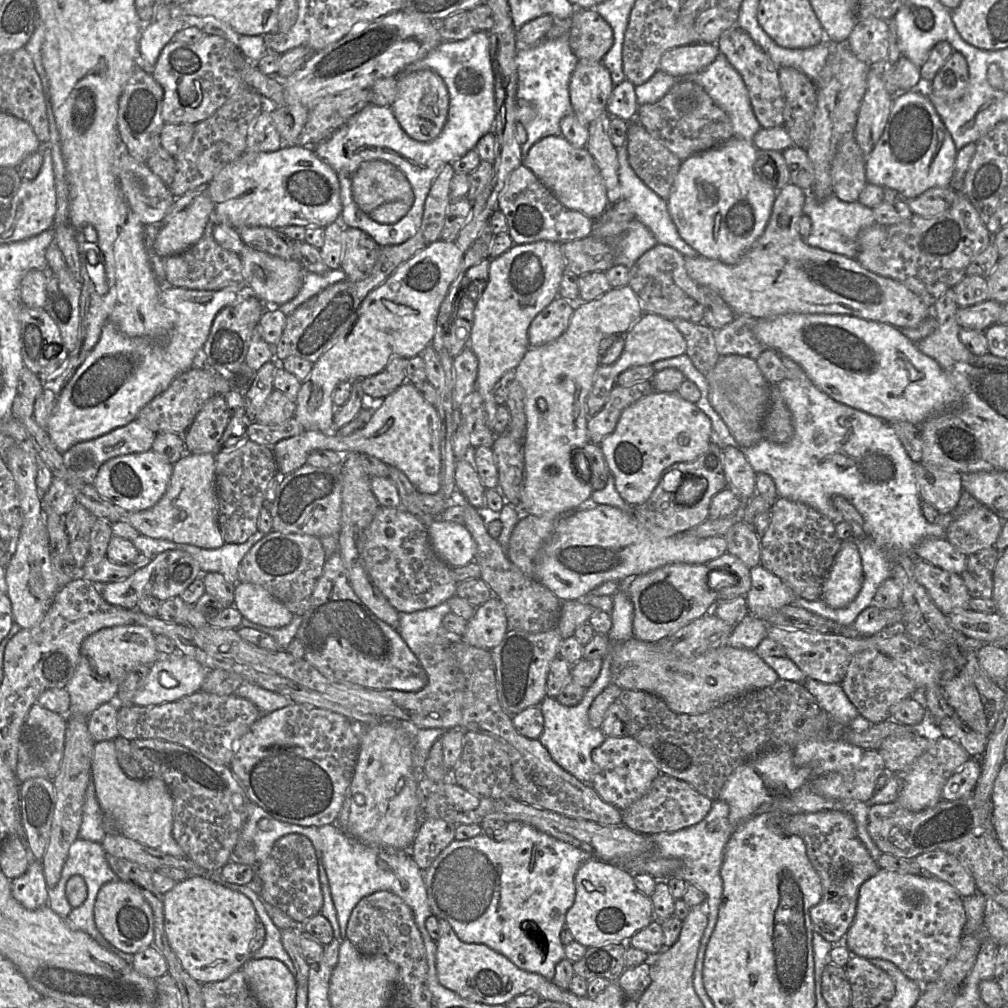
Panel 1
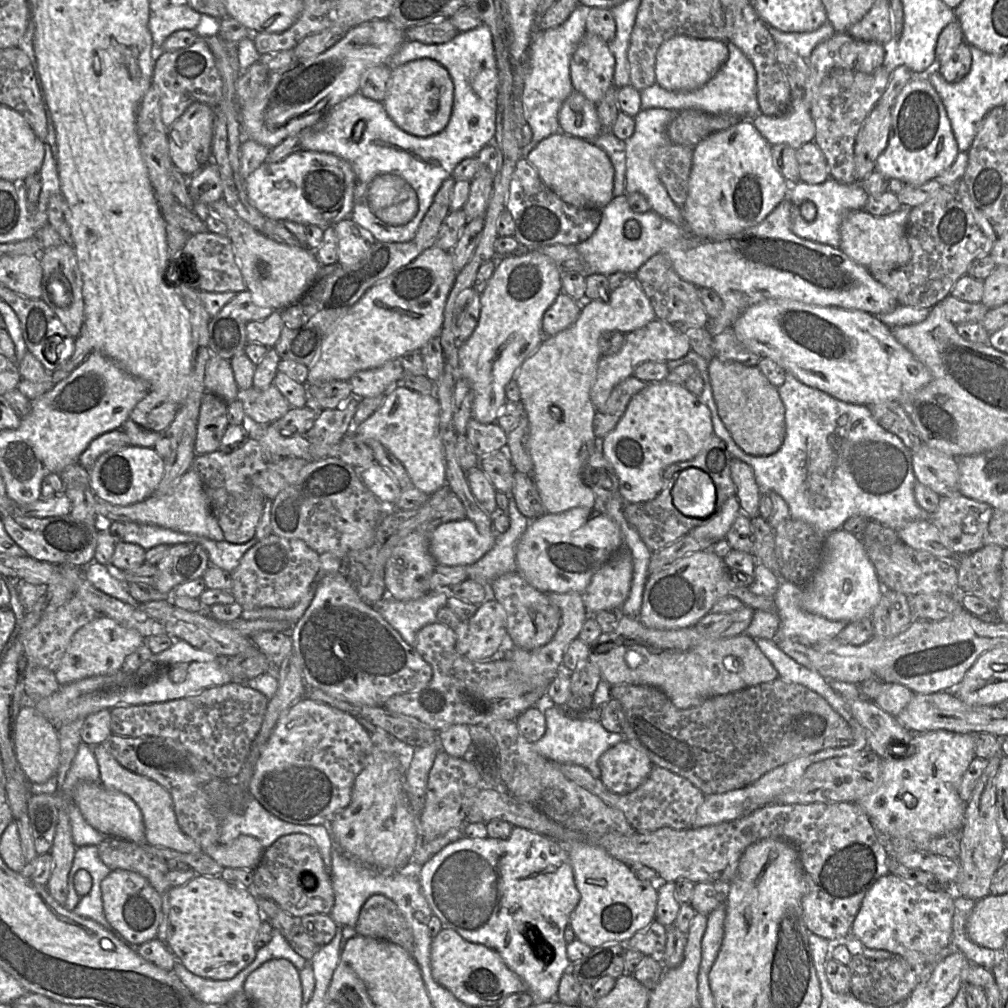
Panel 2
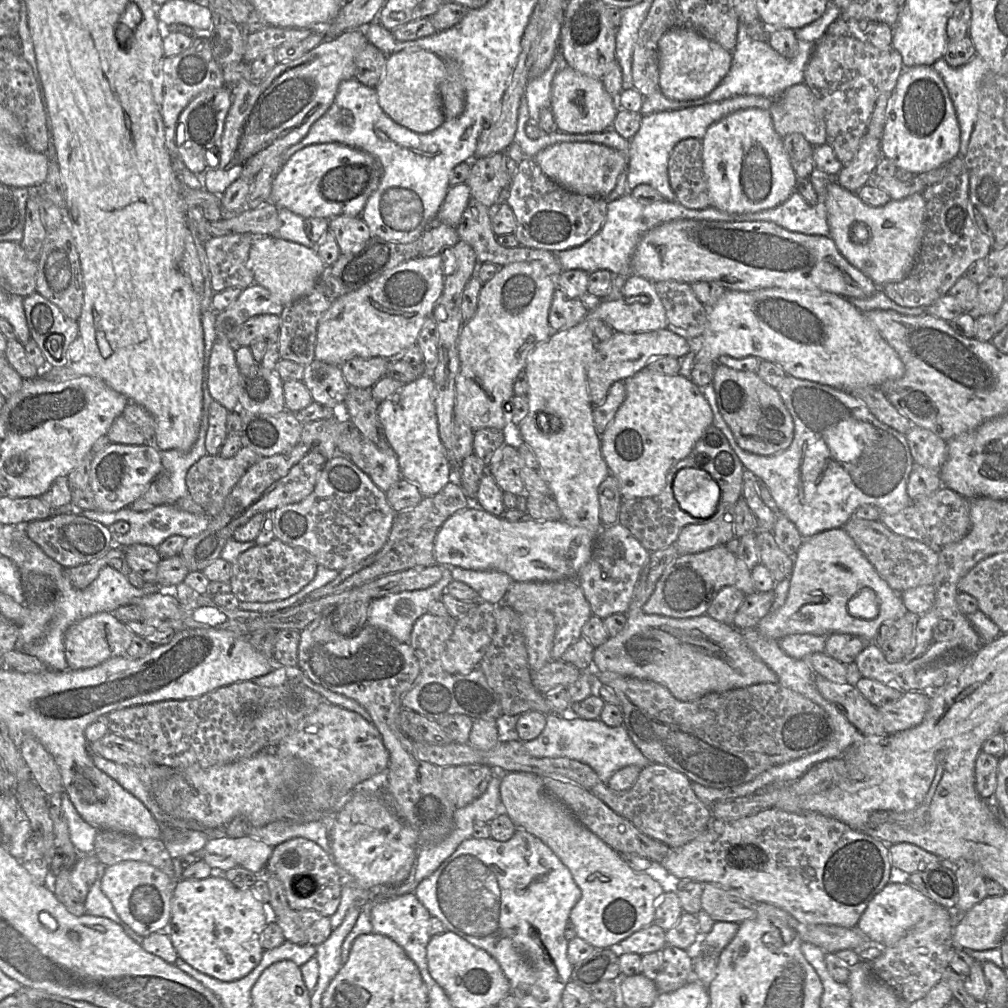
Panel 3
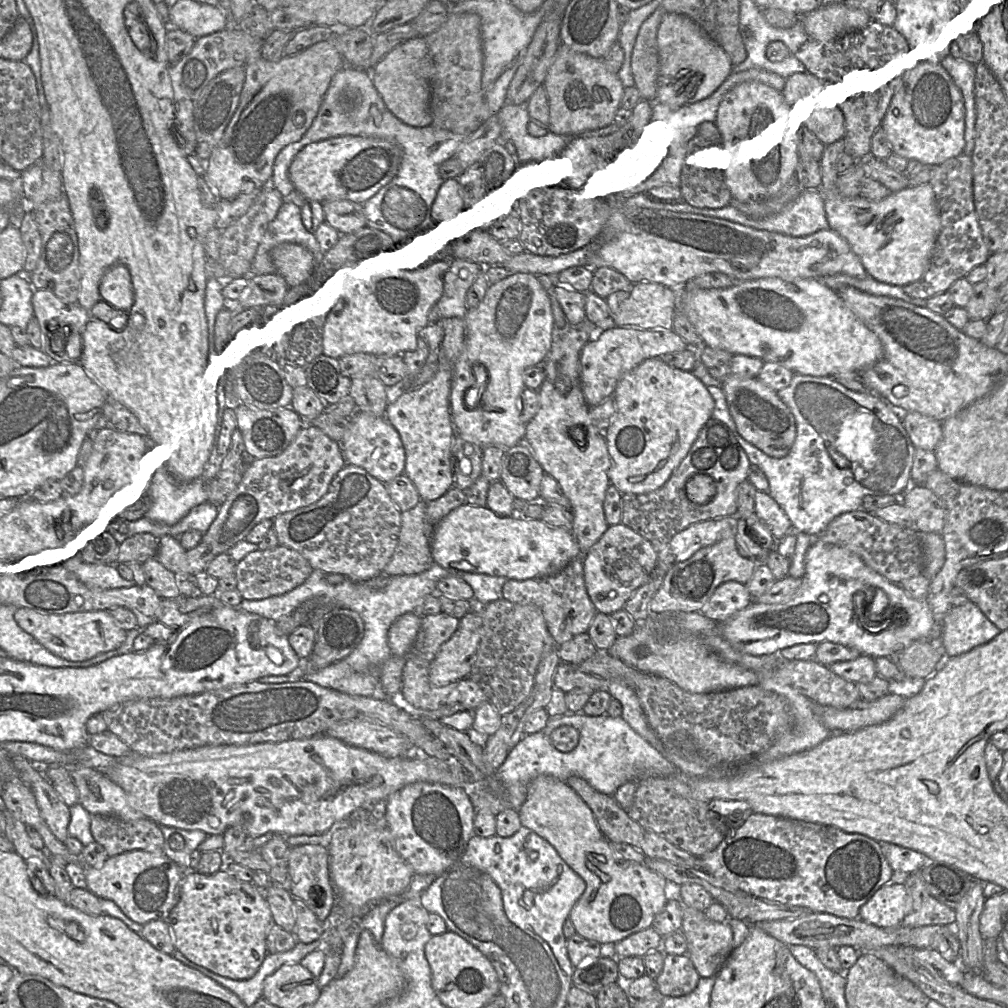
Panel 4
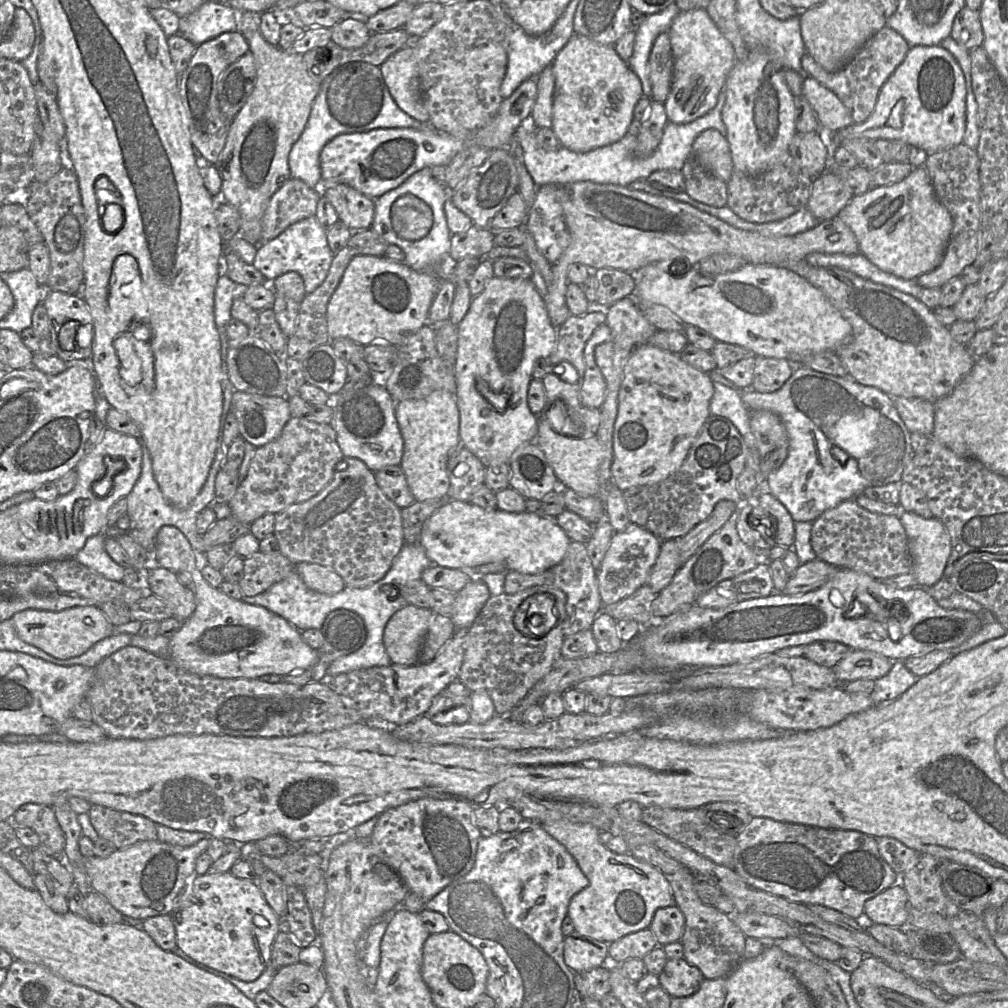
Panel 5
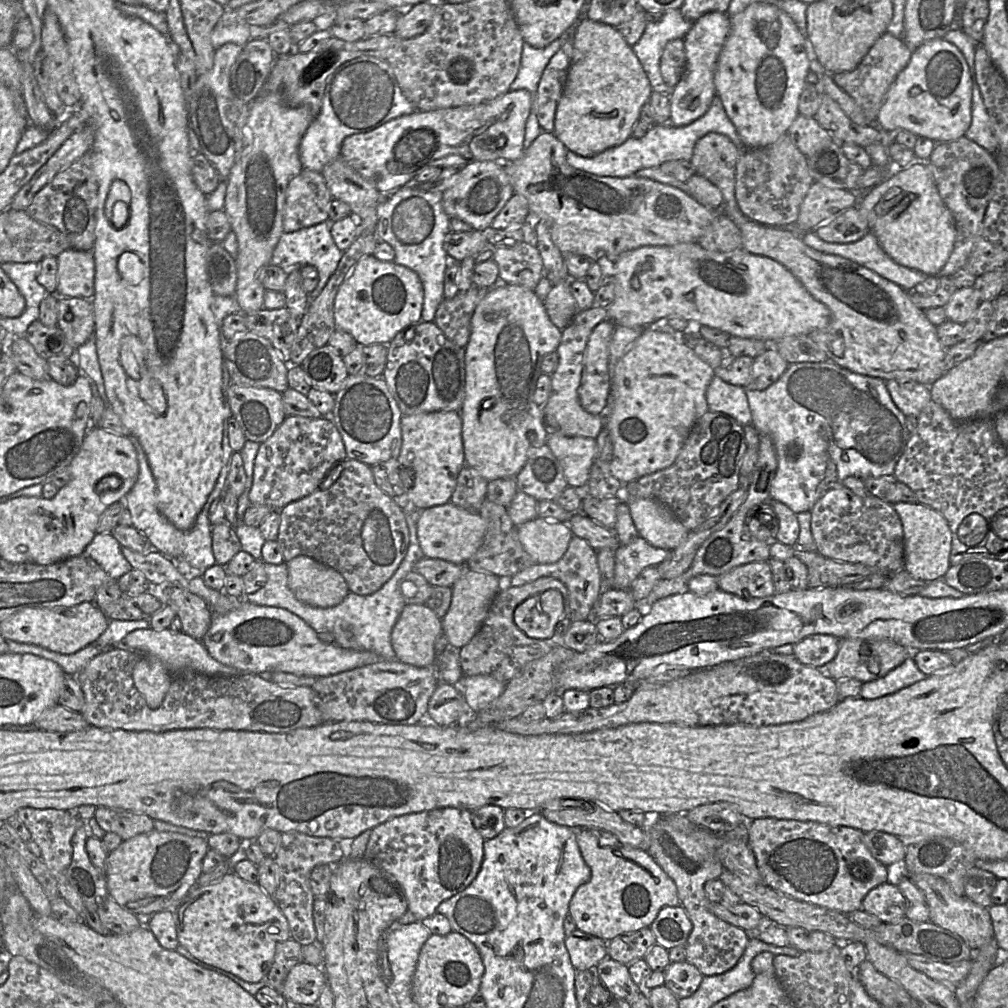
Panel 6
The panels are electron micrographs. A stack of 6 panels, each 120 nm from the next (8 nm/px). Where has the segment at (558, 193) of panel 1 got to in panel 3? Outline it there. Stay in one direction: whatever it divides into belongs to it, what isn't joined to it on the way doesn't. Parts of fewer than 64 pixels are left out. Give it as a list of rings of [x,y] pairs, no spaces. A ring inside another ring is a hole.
[[[591,142],[557,143],[541,150],[533,159],[548,178],[566,189],[605,199],[615,188],[619,175],[628,168],[628,161],[621,152]]]

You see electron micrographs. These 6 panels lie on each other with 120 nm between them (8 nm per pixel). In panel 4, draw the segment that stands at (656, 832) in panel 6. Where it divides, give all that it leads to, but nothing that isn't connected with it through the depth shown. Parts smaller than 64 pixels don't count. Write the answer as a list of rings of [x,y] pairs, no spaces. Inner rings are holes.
[[[680,901],[681,930],[687,942],[687,955],[700,977],[718,973],[734,948],[733,932],[728,922],[713,921],[703,911]]]

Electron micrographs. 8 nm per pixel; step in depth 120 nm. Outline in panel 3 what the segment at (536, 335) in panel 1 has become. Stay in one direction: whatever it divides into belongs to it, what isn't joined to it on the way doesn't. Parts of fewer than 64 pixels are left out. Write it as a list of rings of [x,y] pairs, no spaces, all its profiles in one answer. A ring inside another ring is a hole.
[[[557,287],[549,313],[549,324],[553,330],[572,328],[578,325],[587,314],[588,307],[582,299],[570,298],[564,290]]]

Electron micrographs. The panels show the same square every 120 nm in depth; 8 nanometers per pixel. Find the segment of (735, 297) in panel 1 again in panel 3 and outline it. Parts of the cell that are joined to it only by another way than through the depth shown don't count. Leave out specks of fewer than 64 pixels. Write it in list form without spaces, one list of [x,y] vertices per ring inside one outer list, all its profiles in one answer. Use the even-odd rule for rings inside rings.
[[[679,219],[660,224],[638,242],[631,275],[651,282],[714,281],[742,292],[767,288],[821,291],[846,299],[866,299],[879,289],[845,259],[830,236],[792,232],[769,221]]]

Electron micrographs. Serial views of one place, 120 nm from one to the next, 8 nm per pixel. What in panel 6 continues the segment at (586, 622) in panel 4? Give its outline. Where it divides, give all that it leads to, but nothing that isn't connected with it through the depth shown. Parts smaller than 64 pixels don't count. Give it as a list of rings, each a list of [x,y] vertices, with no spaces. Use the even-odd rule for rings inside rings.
[[[573,536],[567,551],[560,560],[552,564],[534,564],[512,576],[509,579],[509,585],[519,587],[542,577],[558,579],[566,586],[569,593],[572,623],[589,618],[593,606],[603,591],[602,578],[597,562],[597,551],[586,540],[576,536]]]

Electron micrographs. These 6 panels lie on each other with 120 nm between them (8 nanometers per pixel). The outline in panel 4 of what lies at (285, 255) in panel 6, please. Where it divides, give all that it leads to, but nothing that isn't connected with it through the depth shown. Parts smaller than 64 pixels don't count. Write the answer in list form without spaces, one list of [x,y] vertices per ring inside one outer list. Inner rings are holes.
[[[285,201],[282,204],[258,247],[255,259],[256,276],[276,273],[276,267],[271,259],[271,250],[283,243],[293,243],[307,249],[316,263],[322,266],[324,255],[319,242],[315,235],[305,228],[301,207],[292,201]]]

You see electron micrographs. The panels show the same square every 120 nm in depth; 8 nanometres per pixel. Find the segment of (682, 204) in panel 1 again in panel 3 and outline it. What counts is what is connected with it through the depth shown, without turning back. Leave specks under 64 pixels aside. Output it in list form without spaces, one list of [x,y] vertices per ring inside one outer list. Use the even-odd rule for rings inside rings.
[[[747,108],[736,111],[710,126],[702,138],[703,169],[711,200],[709,207],[732,214],[754,213],[774,208],[796,191],[798,178],[784,149],[783,138],[775,131],[769,110]]]

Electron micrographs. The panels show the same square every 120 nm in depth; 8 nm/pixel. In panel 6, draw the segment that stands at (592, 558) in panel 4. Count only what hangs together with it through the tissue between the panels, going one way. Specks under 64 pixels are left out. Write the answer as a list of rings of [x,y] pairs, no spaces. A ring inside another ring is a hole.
[[[641,536],[615,549],[615,573],[611,588],[630,589],[634,580],[649,566],[658,566],[670,551],[650,545]]]

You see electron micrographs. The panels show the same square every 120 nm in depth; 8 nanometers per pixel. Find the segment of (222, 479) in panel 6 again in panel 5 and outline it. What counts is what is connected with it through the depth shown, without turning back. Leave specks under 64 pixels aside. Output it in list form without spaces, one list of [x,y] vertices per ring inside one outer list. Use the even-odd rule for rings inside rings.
[[[142,439],[138,440],[139,442],[141,442],[142,446],[142,469],[136,484],[134,485],[132,491],[126,497],[126,514],[130,518],[131,529],[138,529],[139,531],[144,533],[144,535],[155,540],[157,533],[161,527],[174,526],[184,534],[184,536],[188,539],[196,556],[200,558],[201,563],[204,563],[203,560],[207,551],[205,551],[204,549],[202,535],[198,534],[197,532],[196,519],[200,512],[202,512],[206,507],[210,506],[215,501],[215,479],[217,473],[222,469],[222,466],[225,462],[226,448],[224,447],[223,456],[221,455],[220,451],[215,452],[214,460],[209,470],[208,478],[202,490],[192,501],[192,503],[184,509],[177,509],[170,505],[162,495],[162,492],[152,473],[150,453]]]

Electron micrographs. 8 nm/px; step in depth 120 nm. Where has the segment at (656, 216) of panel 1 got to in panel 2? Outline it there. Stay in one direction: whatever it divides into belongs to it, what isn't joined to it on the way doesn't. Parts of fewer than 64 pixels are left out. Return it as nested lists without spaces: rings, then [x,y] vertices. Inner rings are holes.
[[[650,108],[640,110],[634,117],[634,132],[628,139],[625,140],[625,194],[628,195],[634,192],[643,194],[650,205],[650,210],[683,227],[684,219],[681,212],[681,207],[679,207],[670,198],[653,164],[655,150],[660,146],[671,143],[668,139],[667,128],[670,122],[677,115],[677,112],[678,111],[669,109]]]

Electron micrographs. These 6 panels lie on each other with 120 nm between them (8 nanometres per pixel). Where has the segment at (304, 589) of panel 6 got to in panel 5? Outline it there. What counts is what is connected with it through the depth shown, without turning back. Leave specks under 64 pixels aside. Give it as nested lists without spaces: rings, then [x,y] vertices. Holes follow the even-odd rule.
[[[299,562],[295,570],[308,588],[323,594],[334,595],[346,586],[343,578],[333,569],[316,563]]]

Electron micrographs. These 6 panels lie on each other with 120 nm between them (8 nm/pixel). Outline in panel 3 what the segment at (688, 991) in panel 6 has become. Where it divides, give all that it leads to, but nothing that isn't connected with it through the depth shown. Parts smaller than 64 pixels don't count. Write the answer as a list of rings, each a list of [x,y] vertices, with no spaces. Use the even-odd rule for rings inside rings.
[[[665,945],[660,952],[661,969],[654,980],[660,993],[673,992],[693,978],[692,952]]]

